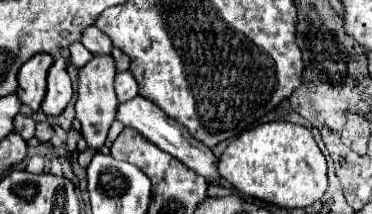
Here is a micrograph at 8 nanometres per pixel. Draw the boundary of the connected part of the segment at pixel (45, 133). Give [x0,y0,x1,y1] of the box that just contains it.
[35,122,53,142]

